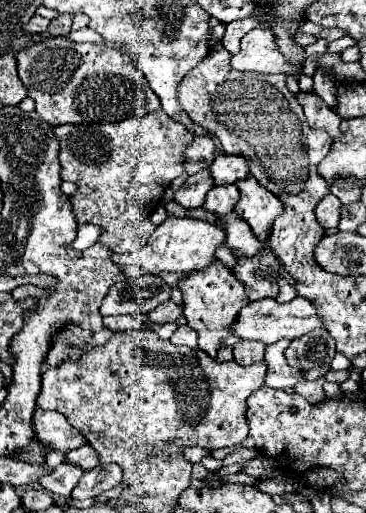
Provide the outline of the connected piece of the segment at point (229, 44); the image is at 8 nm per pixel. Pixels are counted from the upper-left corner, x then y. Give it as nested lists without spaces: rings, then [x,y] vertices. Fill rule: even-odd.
[[[242,18],[242,20],[234,20],[226,26],[226,34],[222,38],[222,44],[224,48],[230,52],[230,54],[236,54],[238,52],[238,44],[242,40],[242,36],[250,30],[258,28],[258,22],[254,18]]]

